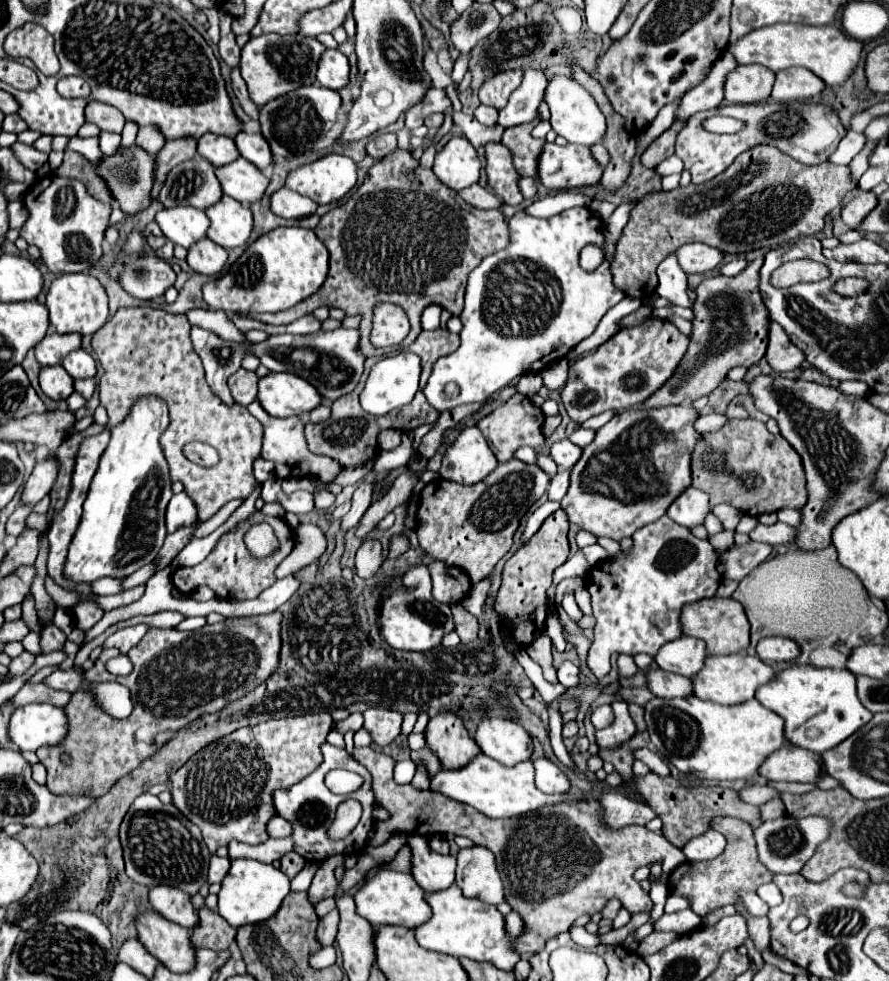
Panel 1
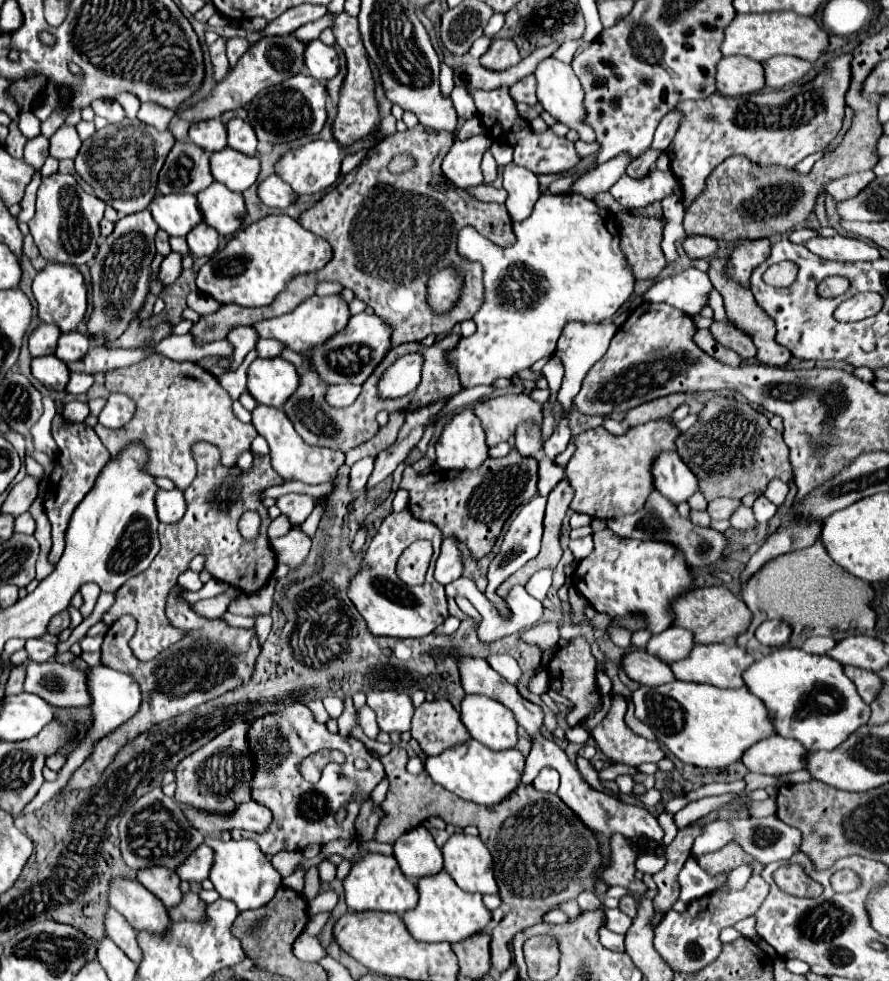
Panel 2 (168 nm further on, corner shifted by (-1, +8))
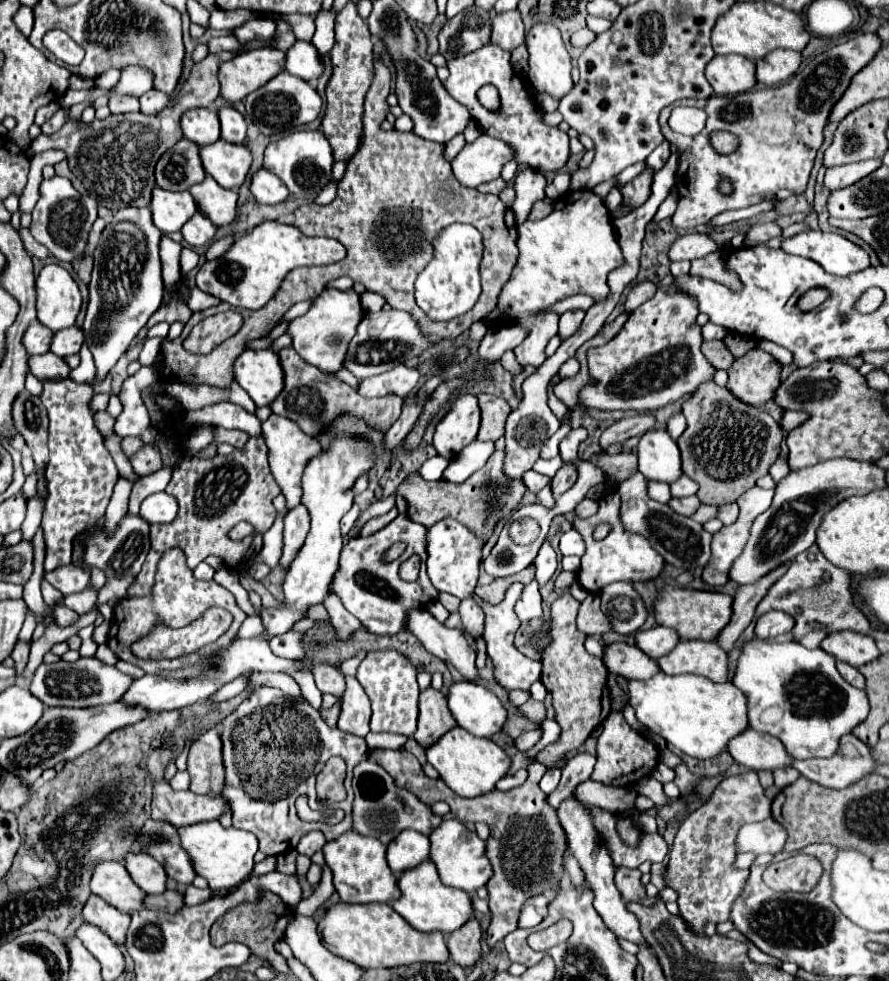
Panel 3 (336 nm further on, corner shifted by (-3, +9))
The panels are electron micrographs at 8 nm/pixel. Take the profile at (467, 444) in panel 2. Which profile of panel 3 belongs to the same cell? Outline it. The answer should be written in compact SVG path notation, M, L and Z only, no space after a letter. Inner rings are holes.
M460 394L434 430L434 448L440 456L452 458L468 446L480 428L480 408L474 394Z

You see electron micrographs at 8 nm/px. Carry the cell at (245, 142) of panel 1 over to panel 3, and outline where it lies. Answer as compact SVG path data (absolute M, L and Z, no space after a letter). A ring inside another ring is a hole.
M220 106L218 118L220 118L220 136L226 142L242 144L246 138L246 128L248 128L244 116L238 110L234 110L232 106Z

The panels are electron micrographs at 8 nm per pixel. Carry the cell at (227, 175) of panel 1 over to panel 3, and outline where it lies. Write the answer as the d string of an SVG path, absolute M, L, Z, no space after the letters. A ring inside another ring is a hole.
M222 138L216 140L216 144L202 146L200 156L206 172L222 188L230 188L230 190L238 190L242 186L252 164L252 156L246 146L230 144Z

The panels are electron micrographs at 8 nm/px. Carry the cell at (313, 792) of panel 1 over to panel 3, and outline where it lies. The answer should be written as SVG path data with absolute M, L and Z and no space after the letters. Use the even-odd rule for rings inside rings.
M258 688L254 690L234 712L230 712L230 716L224 718L222 724L222 750L224 750L224 768L226 768L226 790L222 792L230 810L232 810L232 822L234 822L234 828L240 828L240 830L248 830L252 834L256 834L258 842L260 842L260 850L268 856L278 856L278 854L284 854L286 850L294 850L296 844L300 842L300 838L304 834L308 834L310 830L322 830L326 834L326 840L334 840L338 838L340 834L348 832L352 828L352 818L344 818L340 824L322 824L322 822L302 822L298 816L296 816L296 808L294 808L294 802L300 794L306 794L308 800L310 800L310 806L312 808L318 808L316 804L316 774L324 768L326 760L330 760L330 756L340 756L344 762L346 762L346 790L348 790L348 796L344 802L338 804L338 808L342 808L344 812L350 812L350 806L352 806L352 768L366 760L368 758L368 748L366 748L366 742L364 738L358 738L354 734L348 734L348 732L342 732L338 728L330 728L320 712L316 712L310 704L306 704L306 700L296 700L288 694L284 694L282 690L276 690L276 688ZM310 732L316 732L318 738L320 738L320 744L316 750L310 748Z

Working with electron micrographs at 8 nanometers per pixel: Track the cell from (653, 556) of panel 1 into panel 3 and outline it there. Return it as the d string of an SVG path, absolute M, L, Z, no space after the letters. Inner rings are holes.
M616 492L606 496L604 500L600 500L598 512L594 516L590 516L590 518L578 518L576 516L574 522L572 522L572 528L576 532L580 532L580 536L586 542L586 554L582 556L582 566L580 566L580 584L590 592L600 592L602 586L612 584L612 582L620 582L620 580L624 580L624 582L650 580L650 578L656 578L662 572L664 560L650 546L650 542L640 534L626 532L626 528L620 520L620 494L616 494ZM600 522L608 522L612 526L612 530L604 540L596 542L592 538L592 530Z

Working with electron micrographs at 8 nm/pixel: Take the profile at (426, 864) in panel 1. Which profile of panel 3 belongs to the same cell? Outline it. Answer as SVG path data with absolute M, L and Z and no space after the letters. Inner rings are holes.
M400 832L386 848L386 860L394 876L400 876L404 870L418 866L430 854L430 840L420 832Z

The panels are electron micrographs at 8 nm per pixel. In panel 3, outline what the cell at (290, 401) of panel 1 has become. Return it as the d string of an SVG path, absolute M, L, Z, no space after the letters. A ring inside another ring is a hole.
M244 350L242 356L238 356L238 360L234 360L232 364L232 376L248 392L248 396L254 400L256 406L272 404L272 400L280 394L284 386L282 366L274 350Z

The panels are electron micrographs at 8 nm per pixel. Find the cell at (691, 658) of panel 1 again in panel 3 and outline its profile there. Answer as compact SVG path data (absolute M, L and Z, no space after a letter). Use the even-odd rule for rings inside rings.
M654 626L650 630L640 630L634 636L636 646L648 654L650 658L658 660L658 656L666 656L670 652L670 648L674 648L678 644L678 634L670 628L664 626Z

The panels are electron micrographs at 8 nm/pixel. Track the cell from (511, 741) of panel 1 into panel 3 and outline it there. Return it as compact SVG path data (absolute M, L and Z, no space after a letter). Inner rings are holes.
M460 680L450 686L448 708L458 726L482 738L500 732L506 722L506 710L496 694L470 680Z

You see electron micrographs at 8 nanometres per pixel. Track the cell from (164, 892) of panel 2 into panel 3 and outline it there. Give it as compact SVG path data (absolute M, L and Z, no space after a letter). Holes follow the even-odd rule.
M126 854L124 866L132 876L134 884L140 886L148 894L162 894L166 890L166 872L162 864L158 864L148 854Z

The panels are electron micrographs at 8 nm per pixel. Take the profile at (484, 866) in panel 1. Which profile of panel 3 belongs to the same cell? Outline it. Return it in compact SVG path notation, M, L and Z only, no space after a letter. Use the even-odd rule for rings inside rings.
M444 818L444 822L438 828L434 828L434 832L430 832L428 840L430 840L430 860L438 868L438 876L446 886L460 888L468 894L476 892L480 886L486 886L486 882L492 876L492 868L486 858L486 844L478 838L478 834L470 826L462 824L456 818Z

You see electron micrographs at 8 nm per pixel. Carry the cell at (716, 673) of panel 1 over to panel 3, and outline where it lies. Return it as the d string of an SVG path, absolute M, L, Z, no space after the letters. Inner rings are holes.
M680 640L668 656L656 660L666 674L698 674L712 682L728 680L728 654L716 642Z

